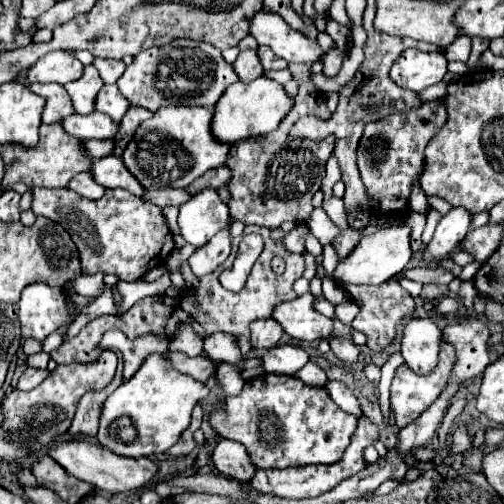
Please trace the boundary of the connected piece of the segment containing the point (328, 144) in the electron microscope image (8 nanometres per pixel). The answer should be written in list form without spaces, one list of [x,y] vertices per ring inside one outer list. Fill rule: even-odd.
[[[289,66],[289,68],[293,72],[293,78],[299,82],[299,94],[295,98],[293,112],[285,118],[285,122],[281,122],[279,130],[275,130],[273,134],[231,144],[227,166],[233,170],[233,178],[229,180],[227,186],[231,192],[227,206],[231,210],[231,216],[235,220],[241,220],[243,224],[261,224],[265,228],[275,228],[281,226],[281,222],[285,220],[293,220],[297,224],[307,222],[313,212],[311,198],[321,186],[325,164],[335,146],[333,138],[325,138],[319,144],[311,140],[289,138],[289,128],[301,116],[315,114],[323,120],[331,118],[323,92],[319,92],[313,84],[309,84],[309,74],[311,74],[309,66]]]

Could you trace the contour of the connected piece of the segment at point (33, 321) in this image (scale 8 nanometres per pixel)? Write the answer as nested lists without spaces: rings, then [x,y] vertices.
[[[47,284],[27,286],[19,300],[19,320],[25,338],[43,342],[53,330],[69,324],[65,290]]]

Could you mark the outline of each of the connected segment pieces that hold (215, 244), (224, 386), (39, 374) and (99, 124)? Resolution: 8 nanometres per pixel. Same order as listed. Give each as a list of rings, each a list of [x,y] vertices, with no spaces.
[[[221,230],[221,234],[215,234],[201,250],[195,250],[189,258],[189,266],[191,272],[195,274],[195,278],[201,278],[203,274],[213,272],[219,264],[223,264],[231,252],[231,238],[229,238],[229,230]]]
[[[219,364],[217,368],[217,374],[215,374],[215,380],[217,380],[217,386],[225,392],[225,394],[239,394],[241,388],[243,388],[243,378],[241,378],[241,372],[237,366],[233,364]]]
[[[27,368],[27,370],[21,374],[17,388],[19,388],[19,390],[33,390],[33,388],[37,388],[37,386],[47,378],[47,374],[49,374],[49,370]]]
[[[93,112],[87,116],[73,114],[73,116],[65,118],[61,124],[65,126],[65,130],[71,136],[83,138],[83,140],[91,140],[91,138],[113,140],[117,136],[117,130],[119,130],[119,124],[101,112]]]

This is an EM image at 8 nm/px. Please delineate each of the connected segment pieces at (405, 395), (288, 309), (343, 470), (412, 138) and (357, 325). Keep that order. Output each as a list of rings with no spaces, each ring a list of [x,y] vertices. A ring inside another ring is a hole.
[[[441,340],[441,352],[439,352],[439,362],[435,366],[435,370],[431,374],[417,374],[413,372],[409,366],[401,364],[397,370],[395,370],[395,376],[393,376],[393,384],[391,384],[391,412],[395,416],[395,424],[399,428],[405,428],[407,424],[415,422],[439,396],[441,392],[445,390],[445,386],[449,384],[449,376],[453,372],[453,366],[457,362],[457,354],[455,354],[455,348],[447,342],[447,340]]]
[[[303,294],[291,302],[283,302],[273,310],[273,318],[283,326],[283,330],[297,340],[313,342],[317,338],[333,338],[333,320],[317,312],[313,294]]]
[[[359,420],[357,430],[351,438],[349,448],[345,450],[341,462],[323,466],[323,464],[313,464],[313,466],[299,466],[299,468],[283,468],[283,470],[257,470],[251,486],[255,490],[267,492],[267,494],[275,494],[275,496],[283,496],[283,498],[309,498],[309,496],[317,496],[317,494],[325,494],[329,492],[333,486],[337,486],[339,482],[347,480],[353,474],[359,474],[361,470],[367,468],[367,460],[363,458],[363,452],[367,446],[373,446],[379,440],[379,430],[375,430],[375,424],[371,420]]]
[[[425,102],[417,110],[393,114],[365,124],[363,138],[357,146],[357,166],[363,176],[367,200],[359,206],[361,212],[371,216],[393,216],[395,212],[409,212],[407,202],[413,184],[423,174],[423,150],[445,124],[447,110],[443,102]]]
[[[381,284],[381,286],[343,286],[347,294],[361,306],[361,312],[353,320],[353,330],[367,334],[367,348],[371,352],[381,352],[387,348],[401,326],[401,320],[413,312],[415,302],[409,292],[405,292],[399,284]]]

